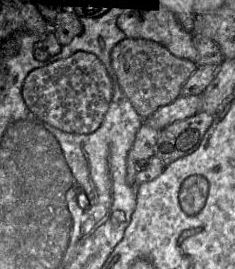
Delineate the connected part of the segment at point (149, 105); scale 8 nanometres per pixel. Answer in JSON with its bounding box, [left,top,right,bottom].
[111,37,197,120]

